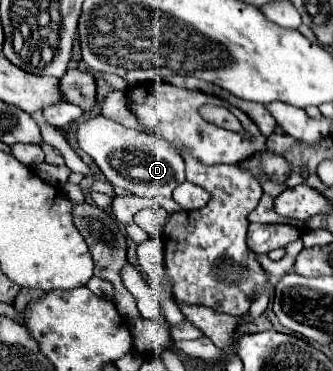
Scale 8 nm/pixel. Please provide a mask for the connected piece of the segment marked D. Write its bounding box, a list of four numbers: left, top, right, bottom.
[77,115,185,197]

